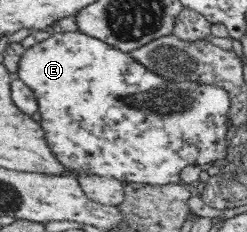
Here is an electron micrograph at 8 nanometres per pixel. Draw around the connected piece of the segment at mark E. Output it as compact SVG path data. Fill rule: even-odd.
M80 31L57 33L26 48L16 72L18 80L38 97L42 127L52 153L64 167L82 175L109 176L123 183L166 185L179 183L186 165L217 163L226 156L230 99L221 87L167 81L127 53Z

